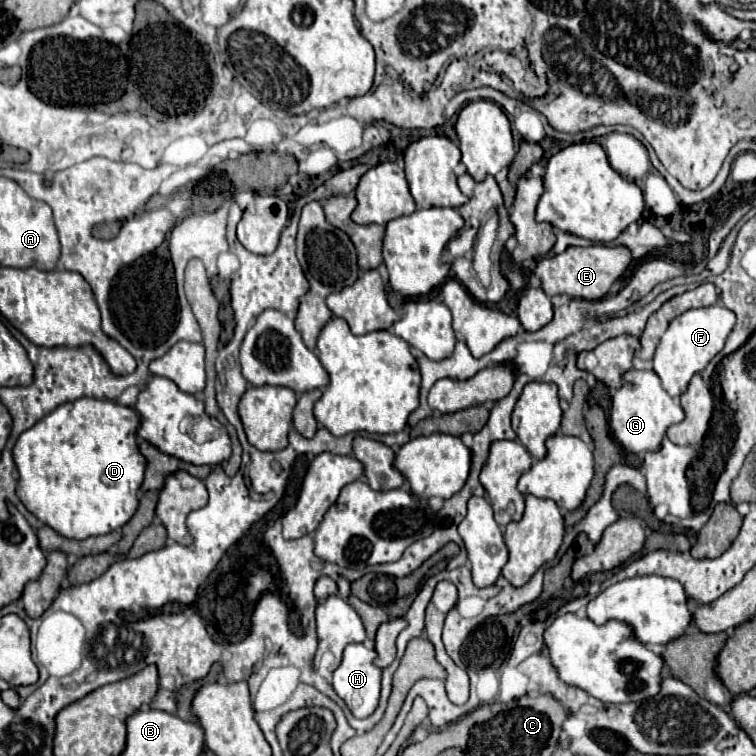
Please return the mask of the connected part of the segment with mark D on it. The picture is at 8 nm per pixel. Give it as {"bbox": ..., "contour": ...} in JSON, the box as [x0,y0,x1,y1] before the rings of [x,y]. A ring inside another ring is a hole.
{"bbox":[13,397,147,539],"contour":[[[81,397],[73,403],[59,405],[31,429],[23,431],[13,447],[15,465],[19,471],[17,497],[39,521],[69,539],[87,539],[123,527],[137,511],[137,493],[147,469],[147,459],[139,453],[135,441],[139,425],[141,419],[135,409],[117,405],[109,399]]]}

